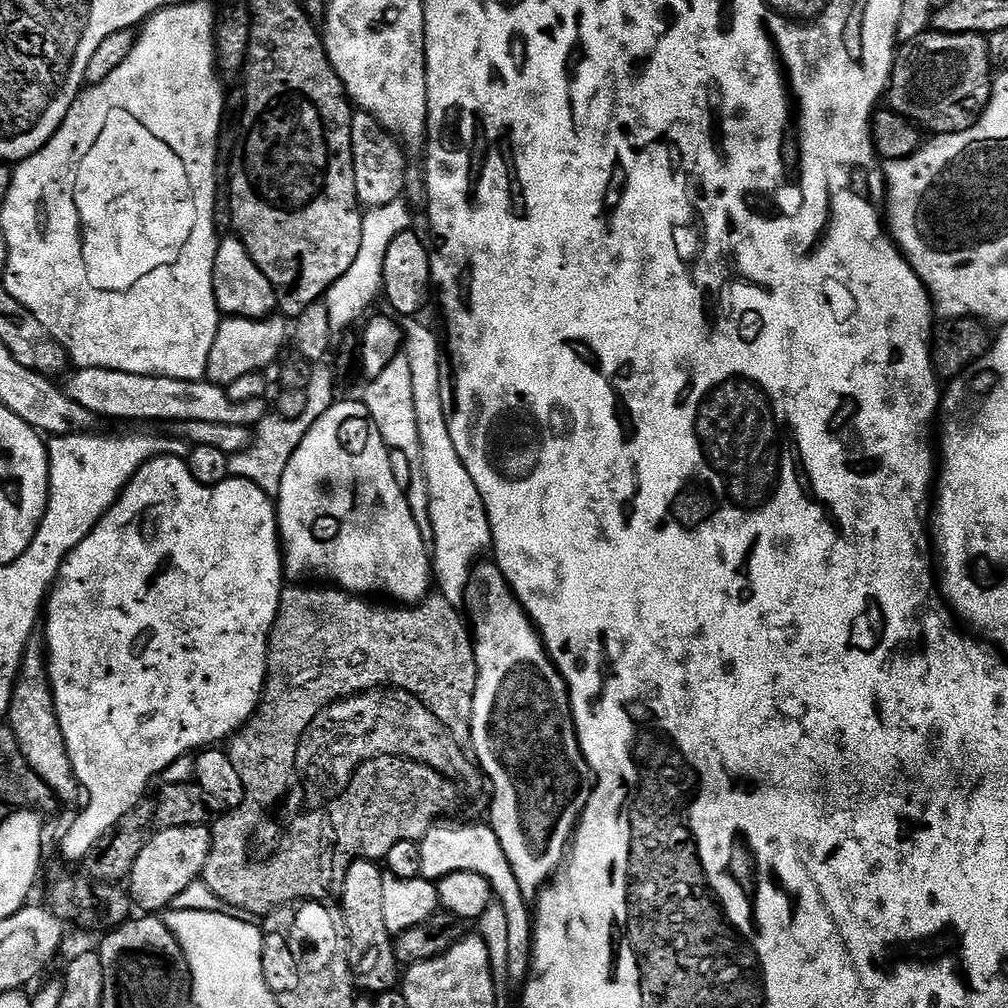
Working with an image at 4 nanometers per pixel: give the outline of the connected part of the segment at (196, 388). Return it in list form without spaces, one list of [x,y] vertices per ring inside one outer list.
[[[104,367],[80,368],[76,370],[67,384],[64,384],[64,391],[72,401],[82,406],[93,417],[108,418],[110,420],[128,420],[130,422],[173,422],[179,424],[182,421],[213,422],[219,425],[240,426],[251,429],[256,426],[266,415],[264,400],[251,400],[250,402],[236,403],[229,396],[227,391],[216,386],[207,380],[182,380],[166,378],[165,376],[144,376],[130,374],[126,371],[112,371]]]

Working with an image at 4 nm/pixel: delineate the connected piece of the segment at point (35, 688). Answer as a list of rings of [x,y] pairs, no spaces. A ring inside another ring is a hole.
[[[33,638],[20,663],[20,673],[10,698],[6,723],[14,730],[14,738],[26,758],[29,769],[42,778],[42,782],[52,789],[57,797],[72,800],[78,793],[76,773],[66,750],[62,726],[56,717],[56,703],[52,693],[52,680],[48,677],[48,657],[43,639]]]

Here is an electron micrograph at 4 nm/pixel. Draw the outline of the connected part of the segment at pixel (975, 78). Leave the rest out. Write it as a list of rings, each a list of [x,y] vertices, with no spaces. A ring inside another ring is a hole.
[[[929,30],[899,49],[892,80],[886,93],[887,107],[932,134],[964,132],[980,121],[984,107],[992,96],[994,69],[988,53],[988,41],[980,34],[946,34]]]

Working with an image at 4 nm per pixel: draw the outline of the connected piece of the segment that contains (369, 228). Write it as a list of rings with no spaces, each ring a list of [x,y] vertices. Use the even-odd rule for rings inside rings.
[[[403,199],[390,202],[386,206],[377,208],[367,213],[362,226],[361,249],[358,252],[354,265],[334,282],[324,295],[327,313],[330,314],[331,344],[334,348],[340,346],[344,332],[348,329],[372,304],[376,298],[381,297],[384,289],[384,266],[386,250],[398,234],[409,231],[413,227],[412,212],[404,205]]]

